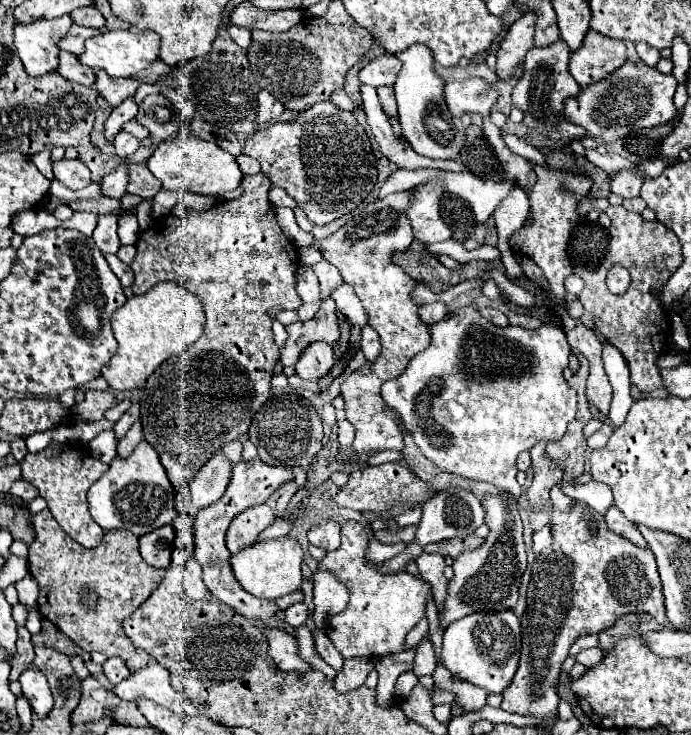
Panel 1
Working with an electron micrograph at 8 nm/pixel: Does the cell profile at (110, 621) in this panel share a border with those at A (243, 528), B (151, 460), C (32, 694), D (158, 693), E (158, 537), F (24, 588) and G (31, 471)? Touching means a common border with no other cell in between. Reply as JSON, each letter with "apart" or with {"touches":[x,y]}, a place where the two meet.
{"A":"apart","B":{"touches":[124,530]},"C":"apart","D":{"touches":[143,666]},"E":{"touches":[143,558]},"F":{"touches":[38,586]},"G":{"touches":[69,536]}}

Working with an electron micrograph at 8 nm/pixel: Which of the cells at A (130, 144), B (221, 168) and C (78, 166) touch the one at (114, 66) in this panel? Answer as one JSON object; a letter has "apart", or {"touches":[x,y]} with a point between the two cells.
{"A":"apart","B":"apart","C":"apart"}

